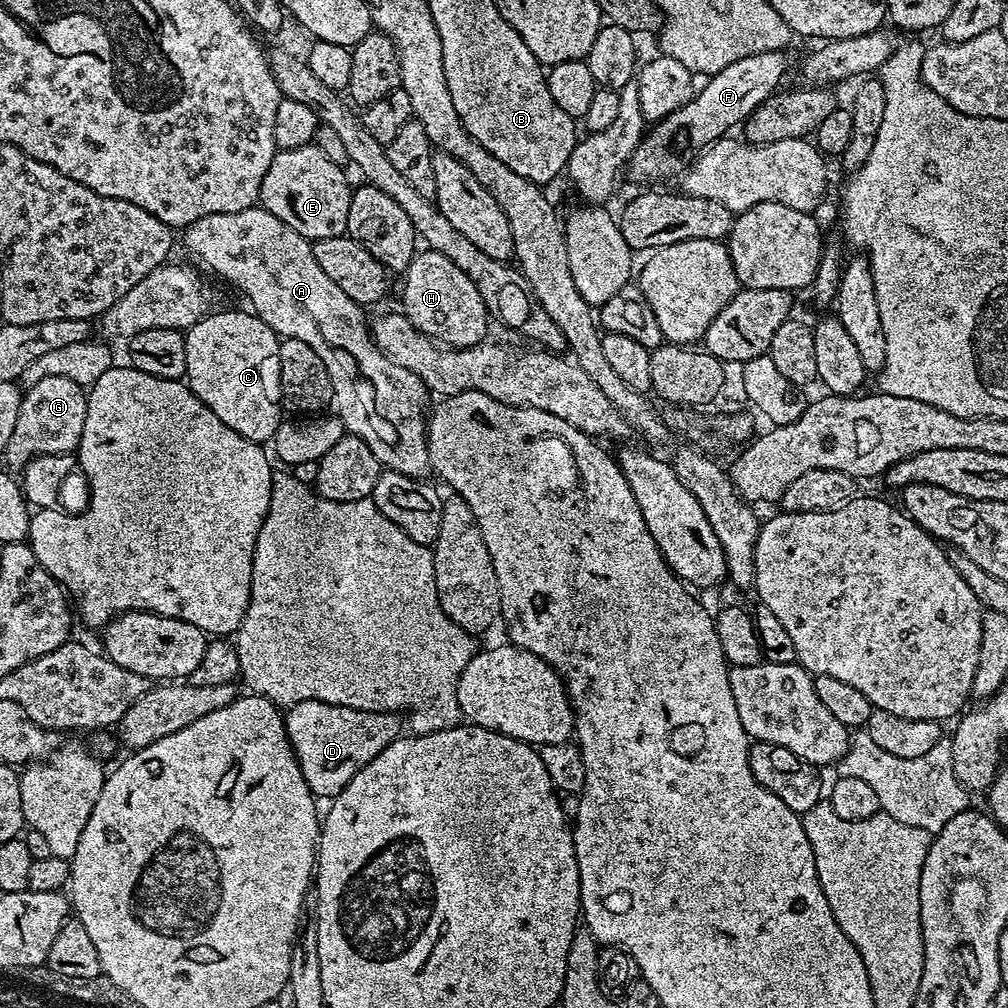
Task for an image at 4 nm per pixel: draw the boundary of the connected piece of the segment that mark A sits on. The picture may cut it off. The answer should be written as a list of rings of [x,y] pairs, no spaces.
[[[263,206],[238,210],[234,214],[206,214],[206,218],[198,218],[198,222],[189,224],[187,228],[183,229],[182,236],[184,236],[185,246],[210,271],[217,272],[218,275],[229,280],[230,283],[241,288],[248,295],[248,300],[252,303],[249,304],[251,311],[255,312],[258,318],[262,318],[262,322],[266,322],[266,326],[270,326],[270,330],[274,330],[276,335],[281,338],[306,342],[306,346],[310,346],[310,350],[314,350],[314,354],[318,354],[318,358],[322,358],[322,362],[326,366],[326,374],[330,374],[334,412],[344,423],[345,433],[362,438],[362,442],[366,442],[366,446],[370,446],[370,450],[374,450],[374,458],[378,458],[385,469],[401,472],[415,480],[424,480],[432,472],[432,462],[428,453],[428,421],[426,419],[430,412],[430,403],[428,404],[430,393],[427,385],[418,374],[414,374],[414,370],[406,370],[406,366],[398,366],[398,362],[394,362],[382,354],[382,350],[372,340],[369,321],[367,319],[364,321],[365,309],[358,302],[354,302],[354,298],[348,297],[331,278],[326,278],[322,266],[318,266],[318,262],[314,258],[311,240],[298,234],[298,230],[290,230],[290,226],[286,226],[286,222],[282,222],[282,218],[274,218],[274,214],[270,214]]]

